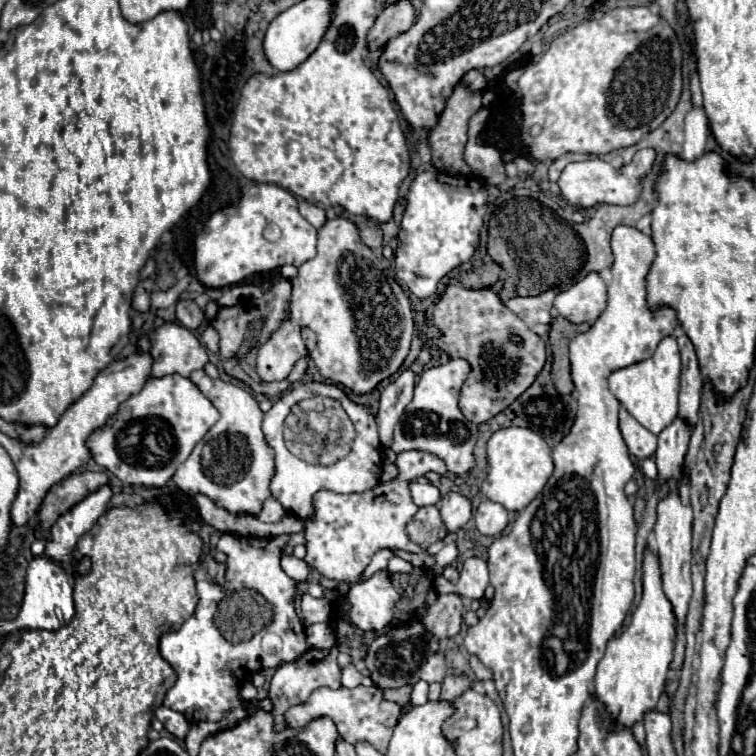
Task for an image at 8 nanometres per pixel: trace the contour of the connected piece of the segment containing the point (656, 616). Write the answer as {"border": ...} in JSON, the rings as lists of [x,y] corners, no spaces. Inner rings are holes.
{"border":[[[649,546],[645,548],[641,574],[643,598],[623,634],[607,642],[605,656],[599,660],[595,674],[595,696],[607,706],[617,722],[629,728],[643,720],[643,712],[657,706],[657,700],[665,690],[665,672],[673,660],[677,640],[677,618],[673,604],[667,600],[661,586],[659,556]]]}

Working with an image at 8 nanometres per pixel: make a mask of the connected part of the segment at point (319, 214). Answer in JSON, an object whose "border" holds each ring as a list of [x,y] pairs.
{"border":[[[299,200],[299,212],[303,218],[307,218],[315,228],[321,228],[325,224],[325,210],[321,206],[315,206],[307,200]]]}

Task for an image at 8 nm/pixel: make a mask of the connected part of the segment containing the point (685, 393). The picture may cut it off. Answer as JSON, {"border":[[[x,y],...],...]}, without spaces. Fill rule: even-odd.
{"border":[[[681,334],[677,338],[679,350],[681,350],[681,362],[683,362],[683,372],[681,372],[681,392],[679,392],[679,414],[687,414],[691,422],[697,418],[697,410],[701,404],[701,386],[703,386],[703,376],[699,370],[695,346],[689,340],[689,336]]]}

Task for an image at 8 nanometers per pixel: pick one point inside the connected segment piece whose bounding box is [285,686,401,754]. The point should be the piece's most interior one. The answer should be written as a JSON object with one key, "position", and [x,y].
{"position":[360,713]}

